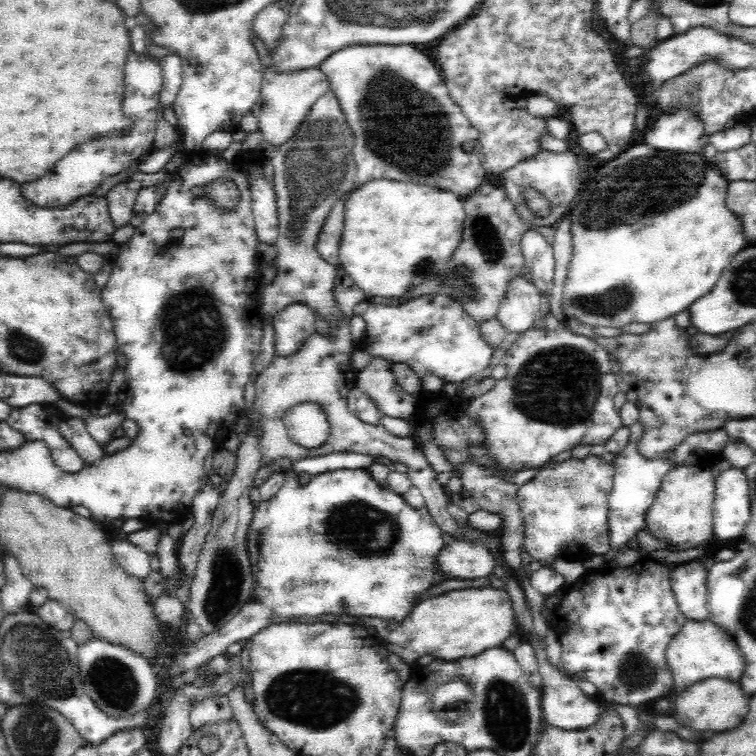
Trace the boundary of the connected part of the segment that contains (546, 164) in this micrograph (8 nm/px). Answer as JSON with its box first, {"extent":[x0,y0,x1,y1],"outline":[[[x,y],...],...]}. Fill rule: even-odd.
{"extent":[502,150,580,226],"outline":[[[569,150],[568,152],[542,151],[534,154],[528,161],[518,162],[512,168],[502,173],[502,188],[508,195],[510,201],[514,203],[514,209],[528,226],[557,226],[561,219],[568,215],[575,201],[578,199],[580,189],[580,164],[578,157]],[[531,188],[549,200],[551,204],[551,213],[548,217],[536,217],[523,206],[522,190]]]}

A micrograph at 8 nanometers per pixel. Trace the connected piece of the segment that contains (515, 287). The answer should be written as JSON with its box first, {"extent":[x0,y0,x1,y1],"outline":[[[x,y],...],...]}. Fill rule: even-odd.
{"extent":[497,272,541,334],"outline":[[[519,272],[508,282],[506,294],[500,301],[497,319],[507,333],[521,334],[531,328],[540,315],[541,294],[534,283]]]}

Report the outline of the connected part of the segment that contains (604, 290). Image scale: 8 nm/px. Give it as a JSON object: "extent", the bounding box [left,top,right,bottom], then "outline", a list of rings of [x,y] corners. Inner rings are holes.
{"extent":[561,140,747,329],"outline":[[[641,140],[618,154],[618,226],[588,230],[574,218],[570,220],[573,253],[561,299],[565,316],[591,327],[613,324],[621,329],[632,322],[654,325],[708,294],[734,255],[747,246],[739,218],[726,206],[728,185],[702,154],[656,150]]]}

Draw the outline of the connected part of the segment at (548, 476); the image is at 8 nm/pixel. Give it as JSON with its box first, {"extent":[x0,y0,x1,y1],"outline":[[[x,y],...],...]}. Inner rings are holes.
{"extent":[517,454,614,567],"outline":[[[589,454],[583,459],[570,458],[562,463],[544,467],[524,485],[519,486],[517,502],[521,511],[524,531],[523,549],[538,560],[542,567],[560,556],[574,556],[586,560],[588,556],[606,554],[610,548],[610,531],[607,530],[608,498],[613,488],[614,467],[599,456]]]}

